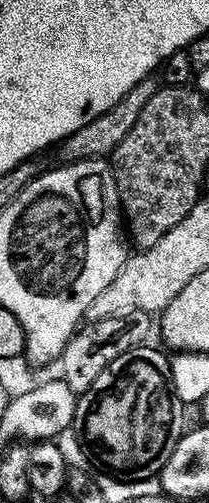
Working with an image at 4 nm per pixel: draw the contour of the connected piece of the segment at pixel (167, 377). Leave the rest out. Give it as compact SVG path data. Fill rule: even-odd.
M151 343L134 345L129 351L117 355L117 359L113 359L113 363L109 363L109 367L105 367L105 371L97 375L89 391L78 394L73 426L79 441L79 453L82 460L85 459L92 465L90 468L96 474L115 477L121 481L158 478L169 455L173 455L173 447L177 447L182 439L185 432L185 406L175 394L168 354L162 348L159 349L154 349Z

